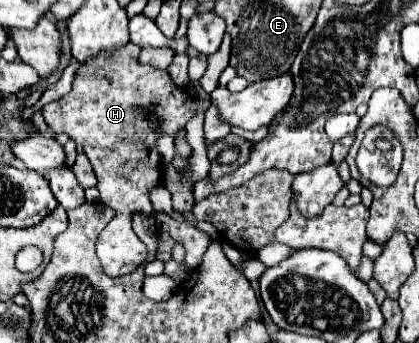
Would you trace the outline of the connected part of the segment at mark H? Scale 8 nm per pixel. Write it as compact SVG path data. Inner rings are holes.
M125 44L113 52L101 50L77 68L71 92L43 108L45 122L53 132L65 132L71 140L75 140L75 144L83 146L83 152L89 156L97 174L101 202L117 212L97 238L97 256L109 276L133 272L147 256L143 242L132 229L133 212L153 214L157 226L167 230L185 246L185 264L191 270L201 264L201 258L211 242L211 238L195 226L181 226L169 216L157 214L149 202L149 190L161 176L161 156L155 144L157 134L151 126L155 124L161 132L175 136L193 116L195 102L187 88L179 88L171 82L165 70L139 64L139 52L141 48L133 44ZM149 120L153 120L153 124Z

